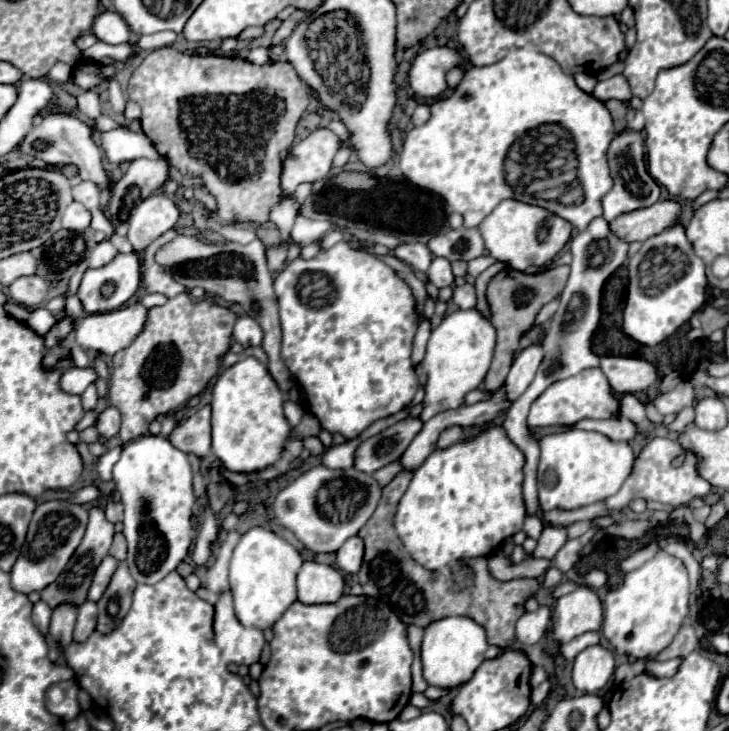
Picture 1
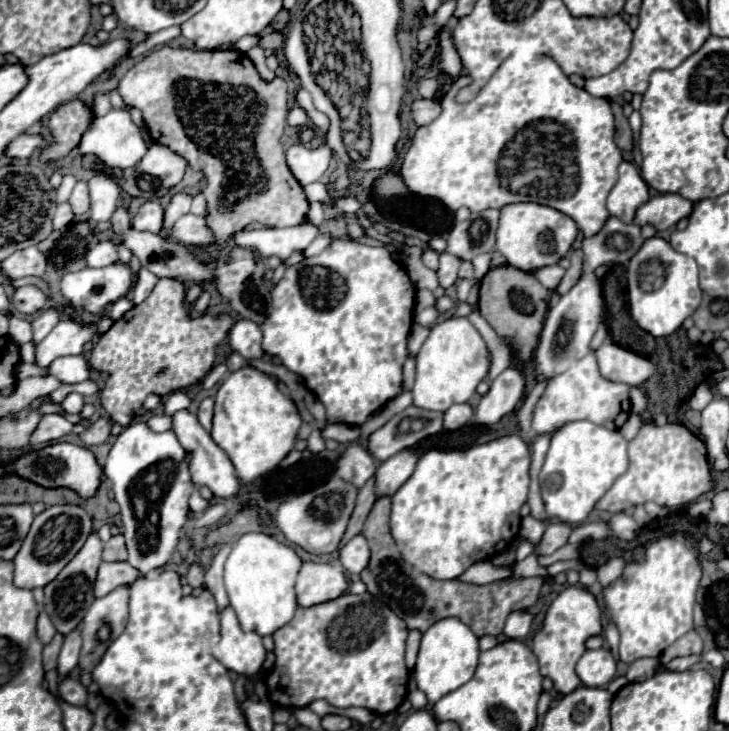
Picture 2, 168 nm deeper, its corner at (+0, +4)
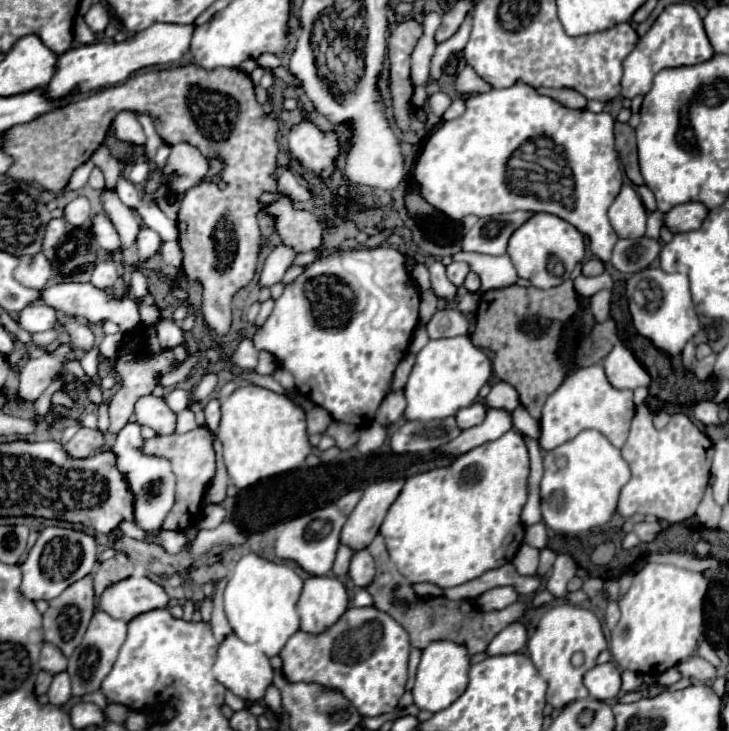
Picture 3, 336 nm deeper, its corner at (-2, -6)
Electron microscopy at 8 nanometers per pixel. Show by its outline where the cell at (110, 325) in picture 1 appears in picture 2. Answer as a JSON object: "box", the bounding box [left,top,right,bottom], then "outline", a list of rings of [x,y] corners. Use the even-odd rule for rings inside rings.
{"box":[37,318,99,368],"outline":[[[63,318],[51,334],[37,344],[37,366],[47,368],[55,358],[67,354],[83,354],[83,346],[99,336],[97,322],[83,324],[71,318]]]}

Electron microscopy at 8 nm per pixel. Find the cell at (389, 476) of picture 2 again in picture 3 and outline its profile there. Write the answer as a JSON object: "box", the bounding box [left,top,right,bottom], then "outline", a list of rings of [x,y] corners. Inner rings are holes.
{"box":[339,480,405,552],"outline":[[[385,480],[369,484],[363,490],[363,496],[355,506],[355,510],[349,514],[339,534],[339,544],[349,546],[353,552],[367,548],[377,536],[389,506],[399,496],[403,482],[405,480]]]}

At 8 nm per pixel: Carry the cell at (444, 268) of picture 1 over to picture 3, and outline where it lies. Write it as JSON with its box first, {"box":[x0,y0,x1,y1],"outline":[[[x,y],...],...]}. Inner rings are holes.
{"box":[447,262,469,286],"outline":[[[453,262],[453,264],[449,264],[447,266],[447,276],[449,276],[449,280],[455,284],[455,286],[461,286],[463,284],[463,280],[465,280],[465,276],[469,274],[469,264],[467,262]]]}

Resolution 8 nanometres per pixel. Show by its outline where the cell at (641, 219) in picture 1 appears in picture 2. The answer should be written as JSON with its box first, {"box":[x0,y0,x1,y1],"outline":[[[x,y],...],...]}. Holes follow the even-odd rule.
{"box":[633,194,691,230],"outline":[[[657,194],[635,212],[633,222],[637,226],[651,224],[657,230],[669,230],[681,218],[689,216],[691,210],[691,200],[679,194]]]}

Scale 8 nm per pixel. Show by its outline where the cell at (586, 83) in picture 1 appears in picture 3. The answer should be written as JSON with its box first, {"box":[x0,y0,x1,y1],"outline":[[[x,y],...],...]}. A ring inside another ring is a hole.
{"box":[537,88,587,110],"outline":[[[539,88],[537,92],[539,92],[539,94],[545,94],[545,96],[551,96],[551,98],[555,98],[557,102],[561,102],[563,106],[567,106],[567,108],[575,108],[575,110],[583,110],[585,104],[587,104],[587,100],[585,100],[579,92],[569,90],[569,88],[561,88],[561,90]]]}

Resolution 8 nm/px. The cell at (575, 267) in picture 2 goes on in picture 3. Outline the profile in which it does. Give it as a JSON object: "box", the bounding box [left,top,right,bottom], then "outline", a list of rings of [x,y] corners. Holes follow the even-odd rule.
{"box":[583,258,605,276],"outline":[[[597,258],[585,262],[585,266],[583,266],[585,276],[599,276],[603,270],[605,270],[605,264],[601,260],[597,260]]]}

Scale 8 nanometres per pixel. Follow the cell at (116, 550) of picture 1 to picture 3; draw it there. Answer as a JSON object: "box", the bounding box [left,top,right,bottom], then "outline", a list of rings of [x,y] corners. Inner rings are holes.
{"box":[93,554,133,610],"outline":[[[115,554],[113,558],[105,560],[97,574],[93,576],[93,588],[95,588],[95,610],[99,610],[99,594],[115,582],[121,582],[123,578],[129,578],[133,574],[133,562],[125,554]]]}

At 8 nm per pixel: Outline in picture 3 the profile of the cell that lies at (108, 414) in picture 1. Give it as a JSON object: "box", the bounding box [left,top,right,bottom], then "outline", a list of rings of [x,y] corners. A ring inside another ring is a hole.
{"box":[65,428,103,458],"outline":[[[79,428],[77,434],[65,444],[69,458],[87,458],[103,446],[103,434],[91,428]]]}

